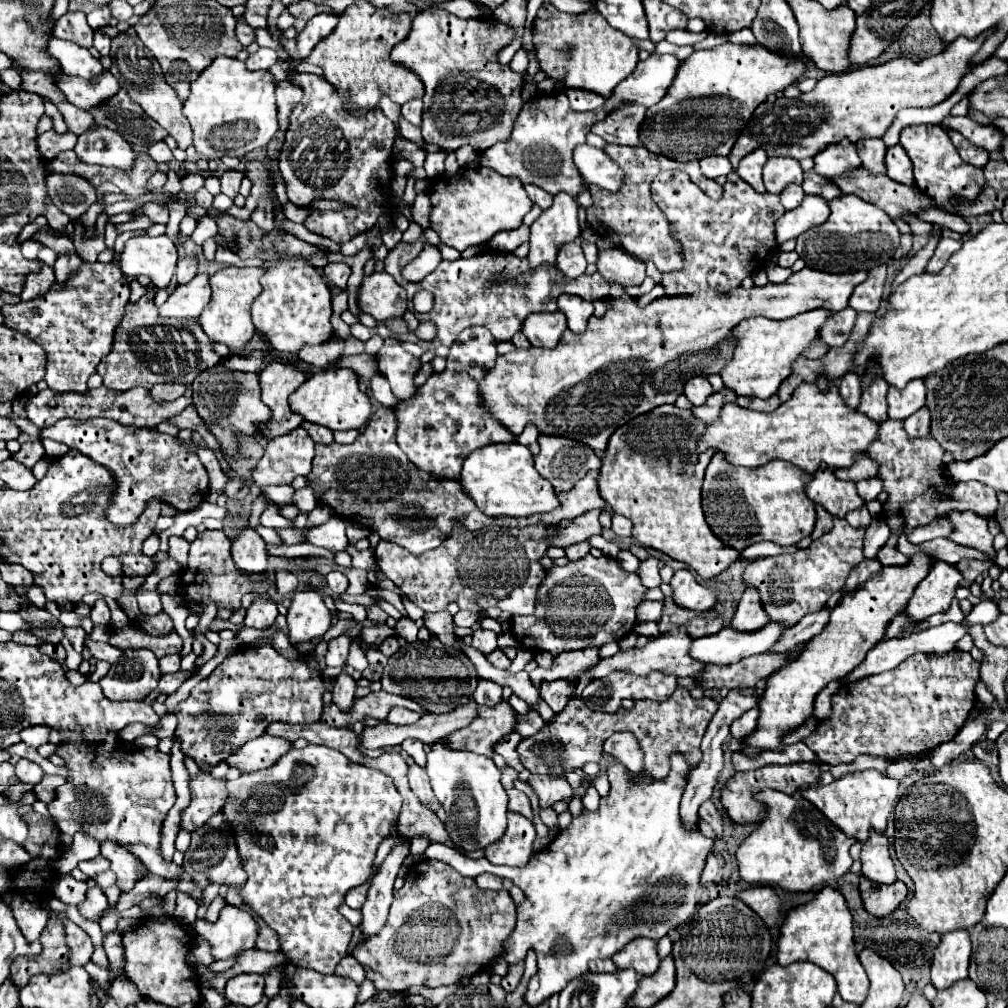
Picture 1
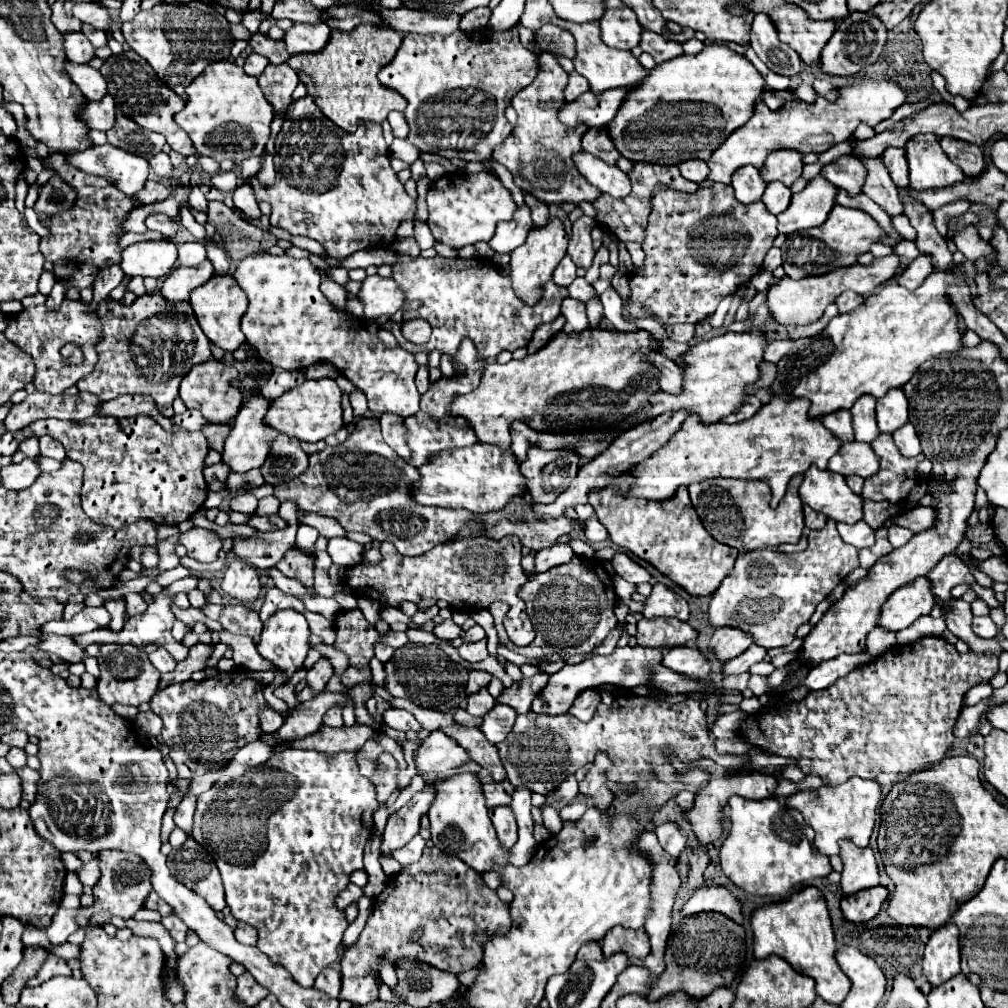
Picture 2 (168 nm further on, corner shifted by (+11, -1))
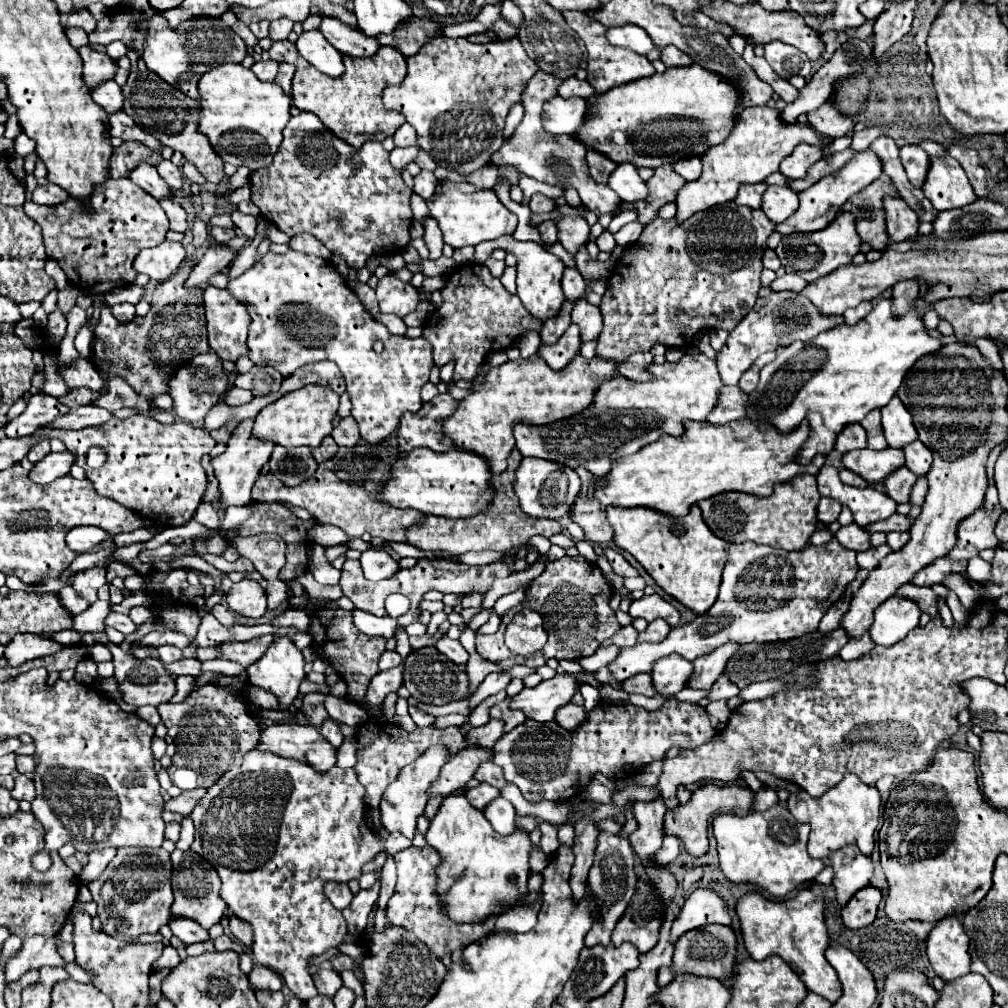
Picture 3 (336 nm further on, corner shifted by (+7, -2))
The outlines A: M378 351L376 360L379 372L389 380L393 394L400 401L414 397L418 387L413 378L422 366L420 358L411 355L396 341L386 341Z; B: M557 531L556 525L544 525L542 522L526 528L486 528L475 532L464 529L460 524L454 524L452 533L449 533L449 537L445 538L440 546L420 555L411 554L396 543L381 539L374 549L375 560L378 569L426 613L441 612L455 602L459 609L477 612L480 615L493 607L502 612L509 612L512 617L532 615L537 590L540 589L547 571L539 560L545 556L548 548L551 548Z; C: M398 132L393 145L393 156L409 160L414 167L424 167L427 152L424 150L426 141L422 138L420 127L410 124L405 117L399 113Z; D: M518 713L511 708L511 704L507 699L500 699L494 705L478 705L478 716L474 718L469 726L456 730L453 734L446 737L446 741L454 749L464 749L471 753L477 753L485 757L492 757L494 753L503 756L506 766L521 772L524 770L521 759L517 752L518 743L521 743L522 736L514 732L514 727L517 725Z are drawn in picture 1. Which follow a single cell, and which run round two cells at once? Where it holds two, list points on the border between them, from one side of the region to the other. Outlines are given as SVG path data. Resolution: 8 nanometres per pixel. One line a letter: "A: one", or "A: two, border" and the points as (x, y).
A: one
B: one
C: two, border (398, 132), (407, 139), (411, 139), (423, 149)
D: two, border (513, 731), (507, 733), (493, 747), (494, 752)

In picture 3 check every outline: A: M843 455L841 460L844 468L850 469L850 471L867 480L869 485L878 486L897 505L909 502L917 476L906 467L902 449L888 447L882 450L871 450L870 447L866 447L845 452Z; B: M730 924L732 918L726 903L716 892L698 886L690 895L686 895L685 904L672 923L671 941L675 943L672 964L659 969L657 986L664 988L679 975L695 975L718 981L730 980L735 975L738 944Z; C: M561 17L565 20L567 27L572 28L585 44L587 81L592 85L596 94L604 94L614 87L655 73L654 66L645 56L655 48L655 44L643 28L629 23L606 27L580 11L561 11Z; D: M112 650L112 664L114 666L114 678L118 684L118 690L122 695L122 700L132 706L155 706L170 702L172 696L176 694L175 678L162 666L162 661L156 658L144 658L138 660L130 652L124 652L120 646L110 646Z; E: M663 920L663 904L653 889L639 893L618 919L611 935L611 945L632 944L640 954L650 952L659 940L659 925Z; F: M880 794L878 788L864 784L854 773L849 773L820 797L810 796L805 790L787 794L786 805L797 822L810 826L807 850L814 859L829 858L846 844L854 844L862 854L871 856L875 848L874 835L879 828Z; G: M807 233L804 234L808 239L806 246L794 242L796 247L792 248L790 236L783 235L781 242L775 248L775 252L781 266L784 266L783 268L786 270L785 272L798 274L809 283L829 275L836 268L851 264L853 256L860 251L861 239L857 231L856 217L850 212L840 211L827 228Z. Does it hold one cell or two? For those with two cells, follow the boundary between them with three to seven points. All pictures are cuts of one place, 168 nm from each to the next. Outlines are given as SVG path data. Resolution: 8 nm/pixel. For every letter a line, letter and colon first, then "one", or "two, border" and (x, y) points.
A: two, border (904, 465), (896, 467), (877, 485)
B: two, border (729, 925), (714, 922), (706, 923), (700, 927), (688, 929), (674, 942)
C: two, border (607, 27), (605, 37), (609, 43), (614, 46), (626, 47), (631, 51), (644, 55)
D: one
E: one
F: one
G: one

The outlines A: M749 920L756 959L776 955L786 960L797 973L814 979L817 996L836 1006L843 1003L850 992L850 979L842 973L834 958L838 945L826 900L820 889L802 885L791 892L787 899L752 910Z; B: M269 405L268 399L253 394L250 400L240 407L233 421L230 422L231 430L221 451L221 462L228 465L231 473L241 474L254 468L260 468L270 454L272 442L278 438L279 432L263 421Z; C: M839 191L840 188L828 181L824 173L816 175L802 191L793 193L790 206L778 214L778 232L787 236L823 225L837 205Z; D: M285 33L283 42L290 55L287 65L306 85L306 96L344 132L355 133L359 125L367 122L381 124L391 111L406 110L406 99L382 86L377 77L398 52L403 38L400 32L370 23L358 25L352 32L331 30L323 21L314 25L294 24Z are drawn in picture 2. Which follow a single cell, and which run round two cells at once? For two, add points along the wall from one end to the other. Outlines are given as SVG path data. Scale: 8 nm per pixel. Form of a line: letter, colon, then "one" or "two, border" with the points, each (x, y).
A: one
B: one
C: one
D: two, border (331, 30), (327, 43), (318, 52), (302, 52), (290, 56)

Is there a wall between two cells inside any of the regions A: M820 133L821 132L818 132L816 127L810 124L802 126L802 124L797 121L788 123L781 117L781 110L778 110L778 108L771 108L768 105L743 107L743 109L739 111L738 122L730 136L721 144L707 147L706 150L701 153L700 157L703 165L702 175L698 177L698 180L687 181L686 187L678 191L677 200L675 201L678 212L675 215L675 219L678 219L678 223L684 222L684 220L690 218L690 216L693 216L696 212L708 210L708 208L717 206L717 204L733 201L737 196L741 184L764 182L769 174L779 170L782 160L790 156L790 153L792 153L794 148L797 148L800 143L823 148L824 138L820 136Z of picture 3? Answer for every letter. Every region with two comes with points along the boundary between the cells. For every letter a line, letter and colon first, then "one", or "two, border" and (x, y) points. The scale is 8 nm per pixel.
A: one

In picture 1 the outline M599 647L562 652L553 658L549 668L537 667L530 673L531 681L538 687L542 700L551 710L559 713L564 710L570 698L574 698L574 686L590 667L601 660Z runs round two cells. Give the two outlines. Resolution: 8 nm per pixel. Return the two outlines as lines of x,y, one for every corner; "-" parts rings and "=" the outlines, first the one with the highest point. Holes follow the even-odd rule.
589,647
584,650
562,652
553,658
549,668
537,667
530,673
534,686
539,687
541,681
556,681
568,678
569,675
583,675
590,667
594,667
601,660
599,647
=
569,675
568,678
556,681
541,681
538,687
539,693
551,710
559,713
564,710
570,698
574,698
574,686
579,680
580,675

